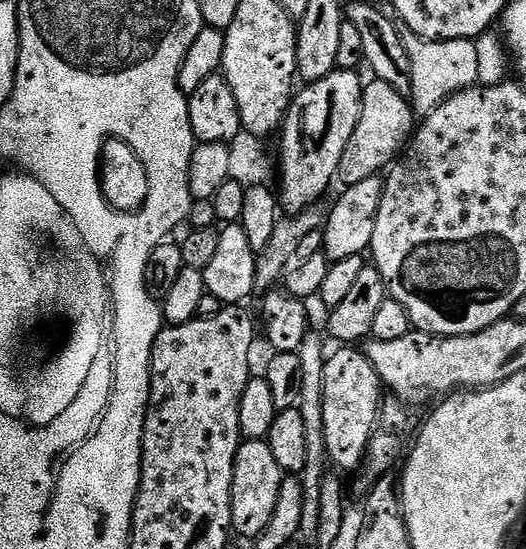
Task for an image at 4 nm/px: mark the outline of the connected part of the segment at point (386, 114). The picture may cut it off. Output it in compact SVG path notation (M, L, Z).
M376 79L370 82L370 85L368 82L362 88L359 123L355 123L355 131L337 168L336 180L341 181L342 186L363 183L363 179L371 179L388 170L404 150L415 129L415 116L410 98L391 87L391 83L383 83Z

